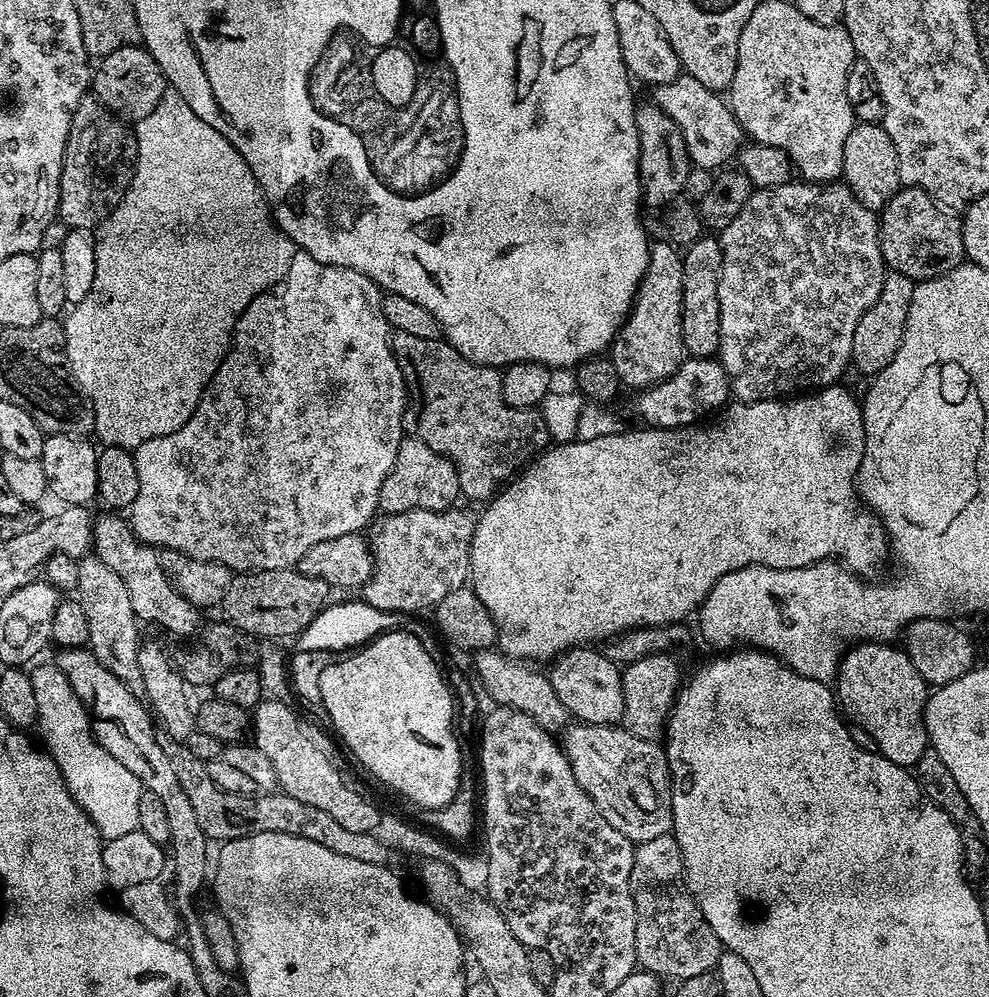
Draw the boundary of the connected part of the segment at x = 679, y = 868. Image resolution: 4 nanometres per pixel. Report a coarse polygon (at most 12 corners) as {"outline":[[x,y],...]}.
{"outline":[[669,834],[635,845],[637,965],[677,981],[722,945]]}

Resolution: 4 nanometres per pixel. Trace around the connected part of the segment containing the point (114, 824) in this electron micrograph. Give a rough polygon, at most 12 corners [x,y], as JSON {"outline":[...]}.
{"outline":[[55,663],[30,672],[36,724],[105,841],[140,826],[138,778],[102,750]]}

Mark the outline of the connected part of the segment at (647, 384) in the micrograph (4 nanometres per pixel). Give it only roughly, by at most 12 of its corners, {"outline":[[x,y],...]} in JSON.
{"outline":[[649,247],[632,311],[610,345],[625,389],[670,378],[686,356],[682,266]]}

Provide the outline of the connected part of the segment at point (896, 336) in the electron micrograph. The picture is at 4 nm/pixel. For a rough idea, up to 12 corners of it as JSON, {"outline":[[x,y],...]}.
{"outline":[[889,271],[858,318],[851,367],[886,370],[902,346],[917,281]]}

